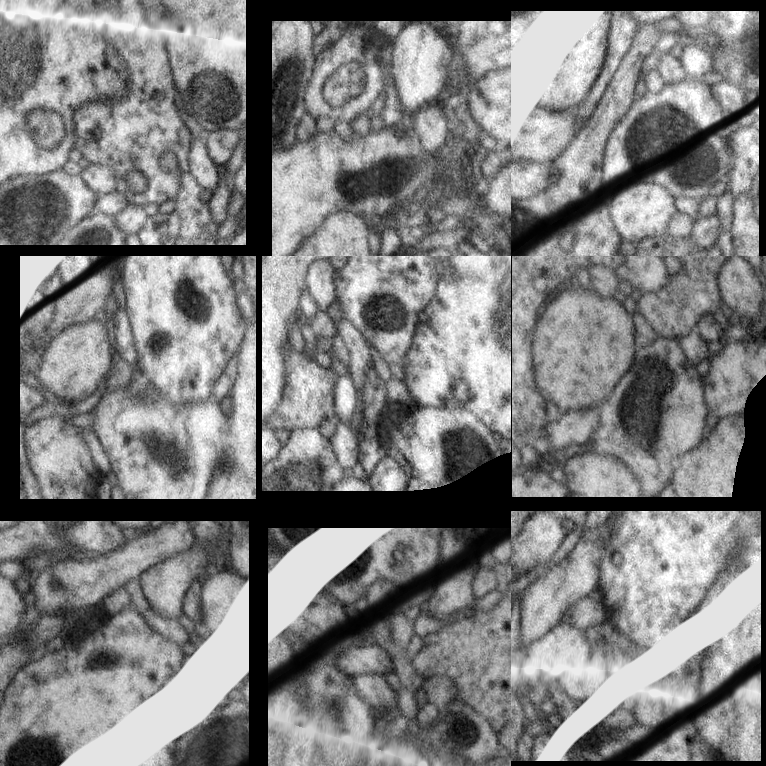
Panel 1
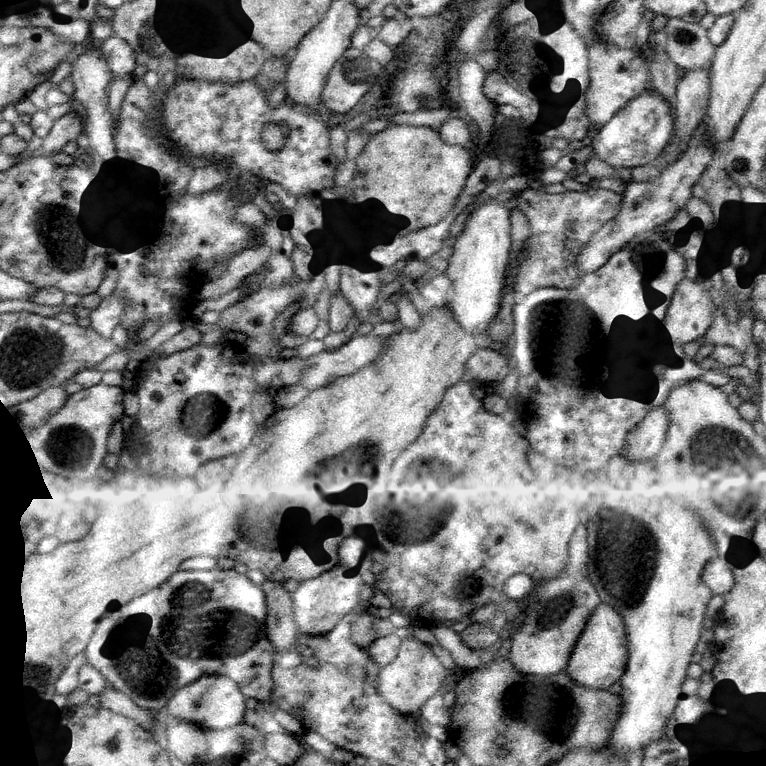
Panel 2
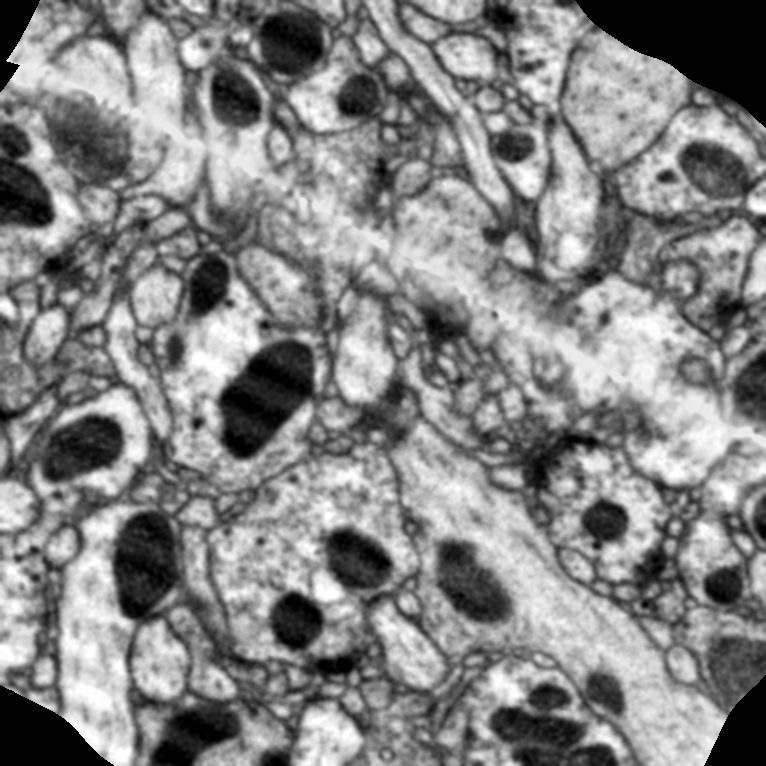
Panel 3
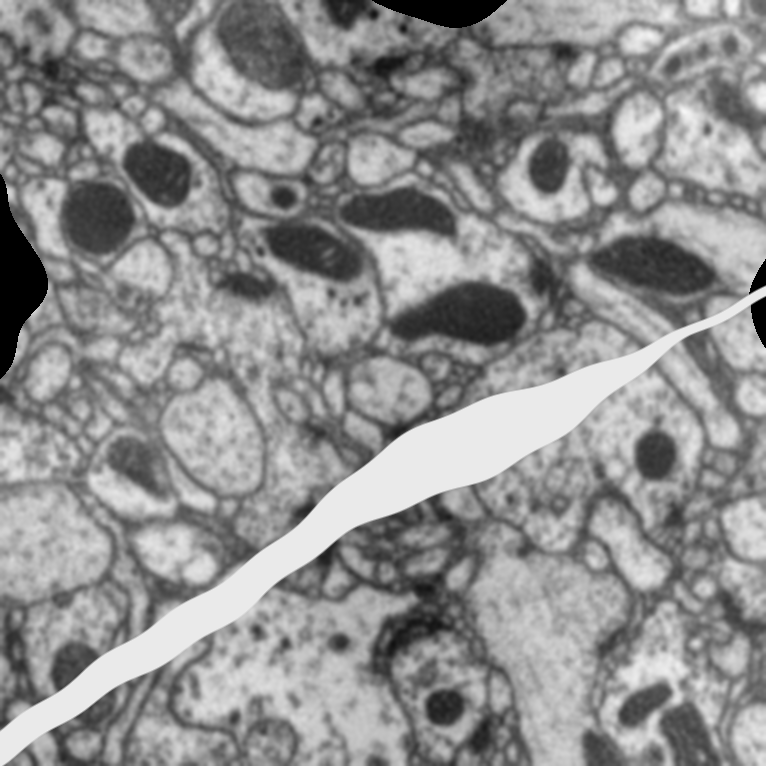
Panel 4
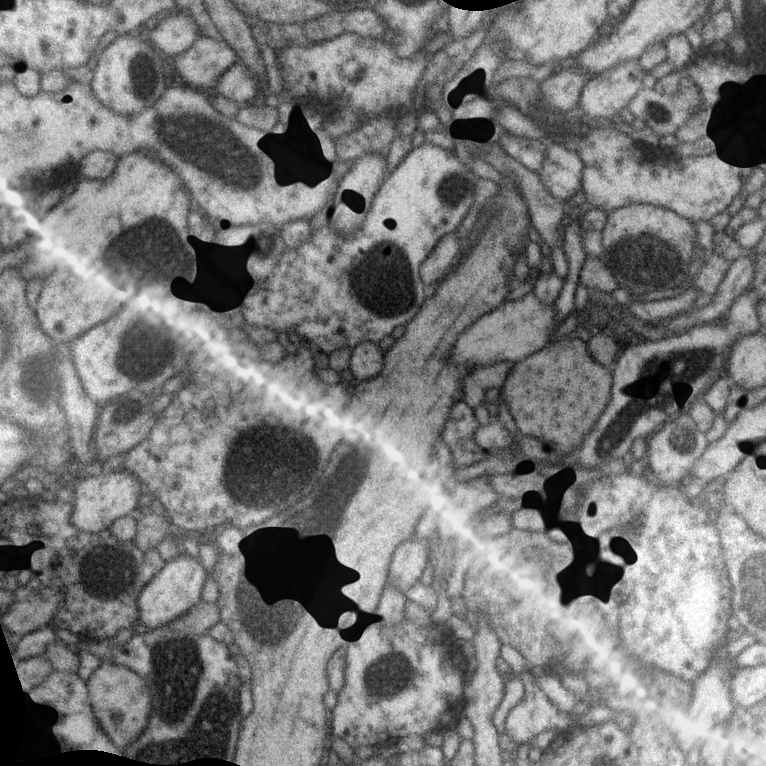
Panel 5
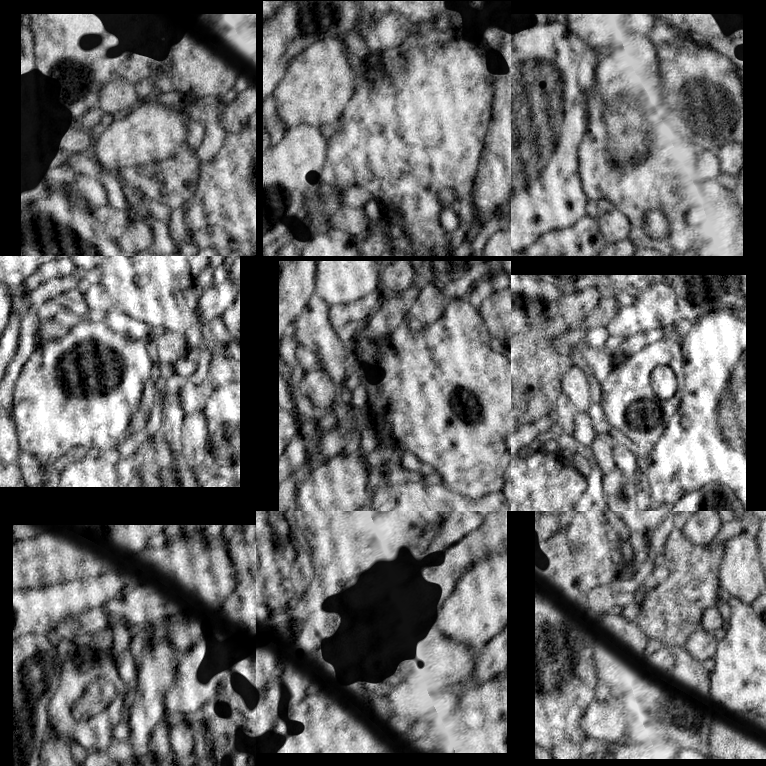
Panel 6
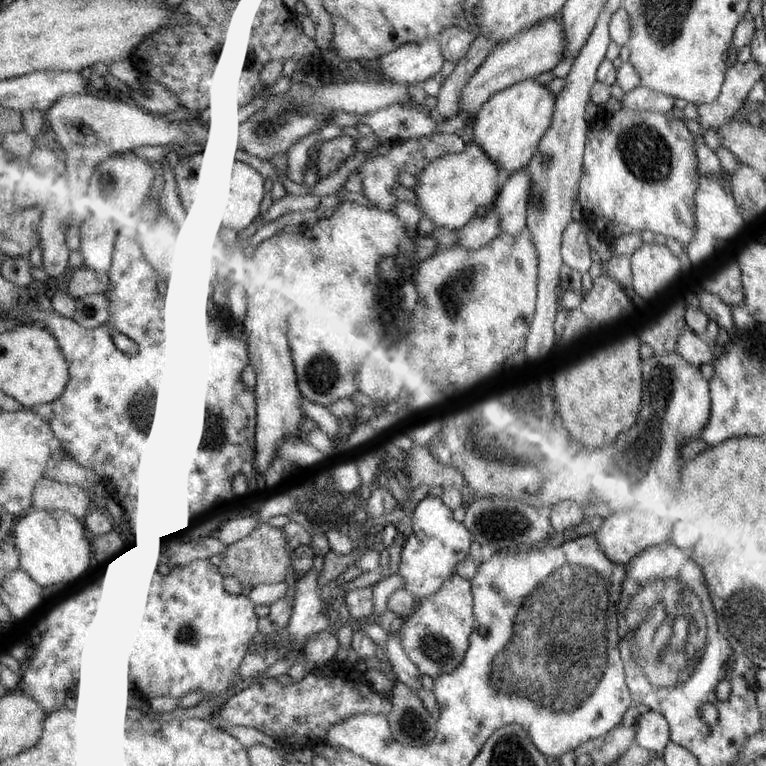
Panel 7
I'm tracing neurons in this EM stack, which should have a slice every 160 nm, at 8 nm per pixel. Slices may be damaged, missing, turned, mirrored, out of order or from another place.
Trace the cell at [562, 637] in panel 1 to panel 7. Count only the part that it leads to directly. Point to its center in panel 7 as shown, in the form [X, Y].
[54, 547]

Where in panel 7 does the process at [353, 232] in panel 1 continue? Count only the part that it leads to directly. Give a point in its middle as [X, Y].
[29, 365]

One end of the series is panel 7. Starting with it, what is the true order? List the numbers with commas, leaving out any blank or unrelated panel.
7, 6, 1, 4, 3, 2, 5

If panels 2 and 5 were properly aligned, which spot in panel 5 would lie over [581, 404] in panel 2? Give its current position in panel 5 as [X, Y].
[306, 284]

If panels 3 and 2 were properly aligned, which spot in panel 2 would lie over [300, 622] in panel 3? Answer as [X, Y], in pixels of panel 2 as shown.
[459, 584]

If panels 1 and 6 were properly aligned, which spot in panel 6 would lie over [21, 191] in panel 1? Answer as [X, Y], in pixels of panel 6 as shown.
[545, 244]

